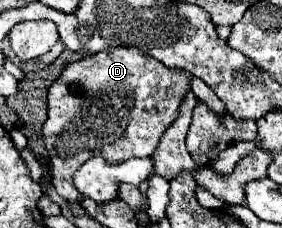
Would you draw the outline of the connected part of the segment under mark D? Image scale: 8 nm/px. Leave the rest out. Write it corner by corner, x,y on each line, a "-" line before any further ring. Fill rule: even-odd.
113,47
91,57
69,63
61,77
49,87
49,117
43,125
45,147
51,157
51,183
67,203
81,203
73,175
91,157
99,155
111,163
121,163
131,157
151,157
161,135
177,119
177,107
189,91
191,75
187,71
171,71
157,59
151,59
137,47

